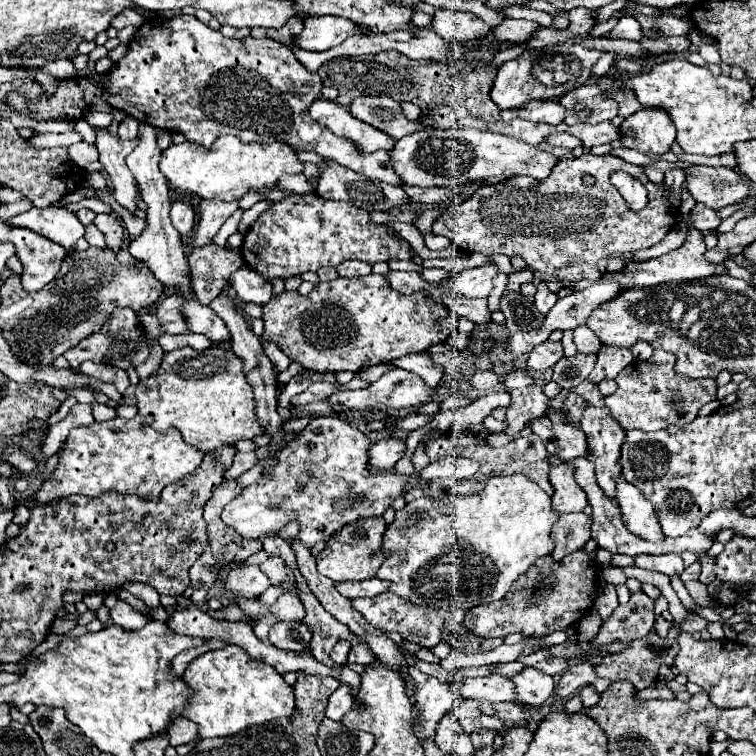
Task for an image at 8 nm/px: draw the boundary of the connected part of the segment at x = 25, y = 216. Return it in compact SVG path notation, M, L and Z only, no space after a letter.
M32 207L30 211L8 219L8 225L28 227L66 249L70 249L80 237L84 237L84 225L78 221L78 217L72 211L64 207L60 209L58 207L48 207L48 209Z

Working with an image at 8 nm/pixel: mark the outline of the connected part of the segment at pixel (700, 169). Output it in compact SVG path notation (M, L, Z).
M694 165L686 169L686 183L692 197L714 211L740 203L750 193L746 179L728 167Z

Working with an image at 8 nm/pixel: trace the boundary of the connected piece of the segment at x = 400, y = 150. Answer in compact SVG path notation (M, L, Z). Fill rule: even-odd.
M420 129L408 137L402 137L390 155L400 179L406 185L420 187L456 187L474 179L502 181L504 177L512 175L546 179L552 167L558 163L558 157L522 139L478 129Z

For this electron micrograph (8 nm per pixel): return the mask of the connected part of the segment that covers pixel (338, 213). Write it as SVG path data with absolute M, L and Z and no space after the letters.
M286 191L282 201L272 203L270 209L250 225L240 255L250 269L262 273L262 277L272 283L274 279L286 281L304 271L318 271L324 265L336 267L344 259L360 259L374 265L378 261L386 263L388 259L414 259L416 253L394 229L374 223L370 213L362 207Z

